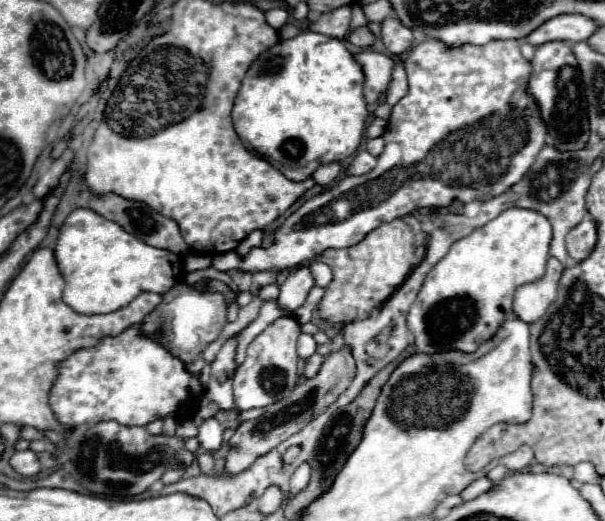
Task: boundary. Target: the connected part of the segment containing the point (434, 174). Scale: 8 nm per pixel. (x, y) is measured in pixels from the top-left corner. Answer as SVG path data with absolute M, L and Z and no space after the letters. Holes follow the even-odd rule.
M426 39L410 51L408 63L404 61L404 65L410 91L392 109L388 119L388 133L382 135L386 145L378 157L376 167L360 177L344 177L334 187L304 201L276 229L268 247L252 247L248 255L242 257L238 267L240 271L254 273L292 269L304 261L314 261L328 247L340 249L356 245L380 223L404 217L420 207L448 207L452 201L488 201L508 191L526 175L536 155L544 147L546 125L540 119L536 101L526 91L532 65L522 57L518 41L490 41L486 45L456 47L438 39ZM342 203L346 205L346 213L338 211Z

